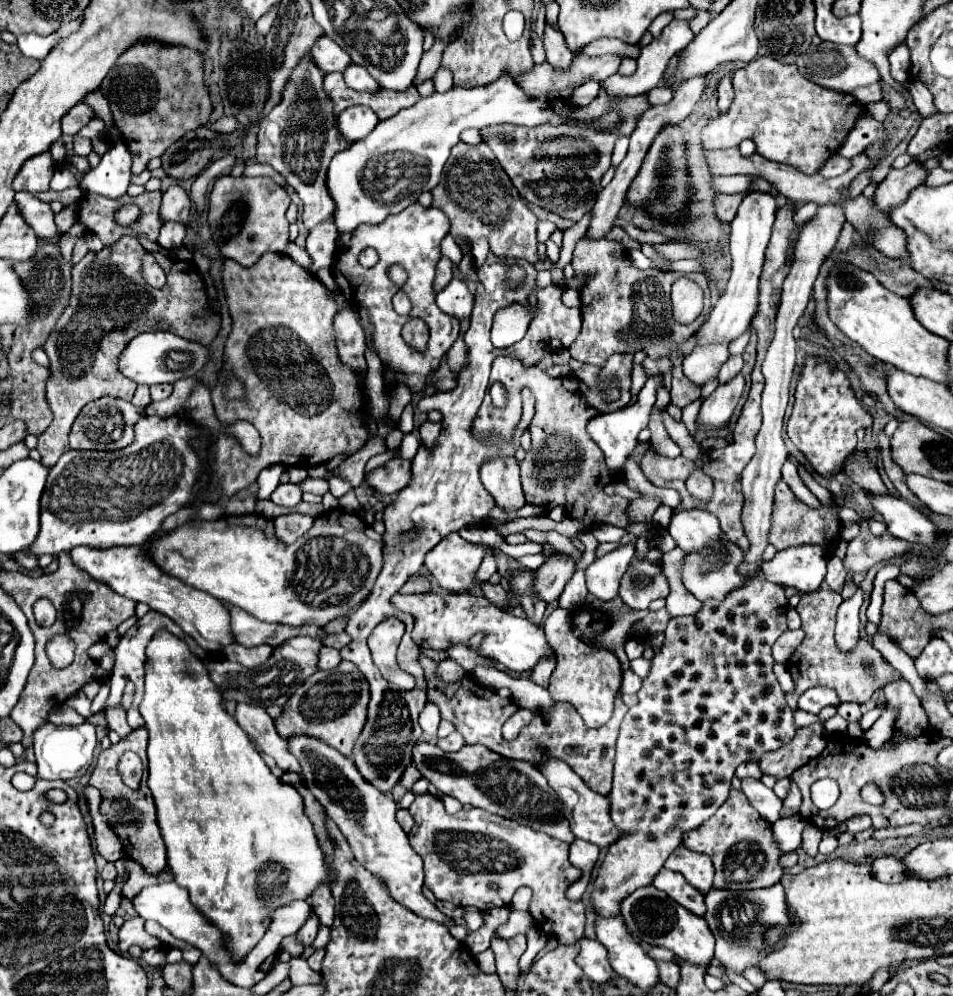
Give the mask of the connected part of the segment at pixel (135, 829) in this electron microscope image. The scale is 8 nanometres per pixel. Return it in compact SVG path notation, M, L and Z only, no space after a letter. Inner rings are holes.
M140 727L140 729L132 731L128 737L120 739L116 745L110 745L108 749L104 749L98 755L96 769L90 775L90 785L94 785L100 791L100 795L102 795L100 813L104 815L104 819L108 821L108 825L116 833L116 837L122 841L126 857L140 863L146 869L148 875L158 875L166 869L166 845L164 845L164 839L160 837L160 829L158 829L158 823L156 823L154 799L148 791L148 787L144 785L146 779L148 779L146 745L148 745L148 731L144 727ZM126 751L138 753L140 759L144 761L144 777L142 777L142 787L140 789L130 789L128 785L124 785L124 781L118 773L118 761L120 761L122 753L126 753Z

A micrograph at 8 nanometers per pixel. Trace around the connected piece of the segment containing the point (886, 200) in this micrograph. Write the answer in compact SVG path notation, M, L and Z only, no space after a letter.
M918 161L906 165L904 169L892 169L888 173L888 177L876 189L876 195L874 195L876 205L884 213L888 213L894 205L902 203L914 187L918 187L918 185L922 185L926 181L928 171L930 169L924 167Z

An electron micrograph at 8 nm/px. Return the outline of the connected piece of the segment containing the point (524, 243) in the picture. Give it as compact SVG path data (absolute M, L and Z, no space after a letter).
M456 143L450 159L446 161L446 169L442 173L442 181L432 189L434 201L432 207L442 209L450 223L450 235L454 239L474 241L476 237L486 237L490 243L490 253L502 259L526 259L536 267L538 241L536 241L536 217L528 209L528 205L520 199L518 191L510 183L508 175L500 167L496 155L490 151L486 143L468 145Z

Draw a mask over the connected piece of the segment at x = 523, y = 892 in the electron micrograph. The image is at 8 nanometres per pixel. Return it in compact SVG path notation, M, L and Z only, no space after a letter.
M520 887L520 889L516 891L516 895L514 895L514 899L512 899L512 905L510 905L510 907L526 911L526 909L530 907L530 897L532 897L530 889L526 889L526 887Z

